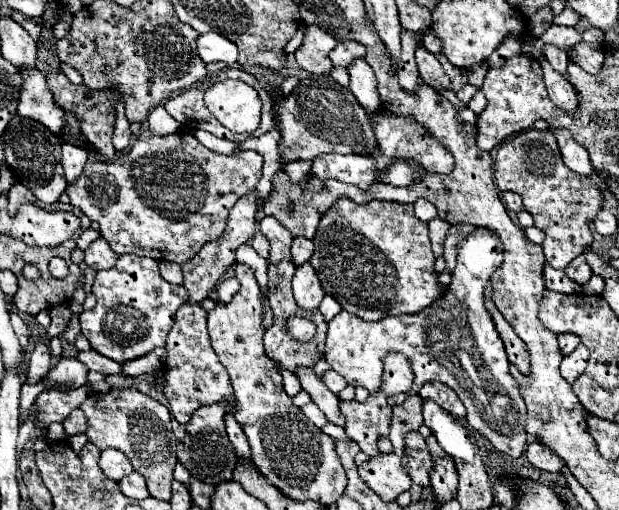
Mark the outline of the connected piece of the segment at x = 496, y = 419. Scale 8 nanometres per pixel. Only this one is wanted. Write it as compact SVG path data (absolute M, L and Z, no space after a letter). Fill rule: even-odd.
M476 228L458 244L458 260L452 272L452 284L444 298L420 314L388 316L378 322L366 322L342 310L328 322L326 352L330 368L336 370L354 388L362 386L376 392L382 382L382 358L388 352L402 352L414 370L412 394L418 394L424 382L442 382L450 386L466 406L466 422L480 432L500 454L520 458L526 450L526 404L518 384L512 378L504 344L484 308L484 288L492 272L502 264L504 248L496 232Z

